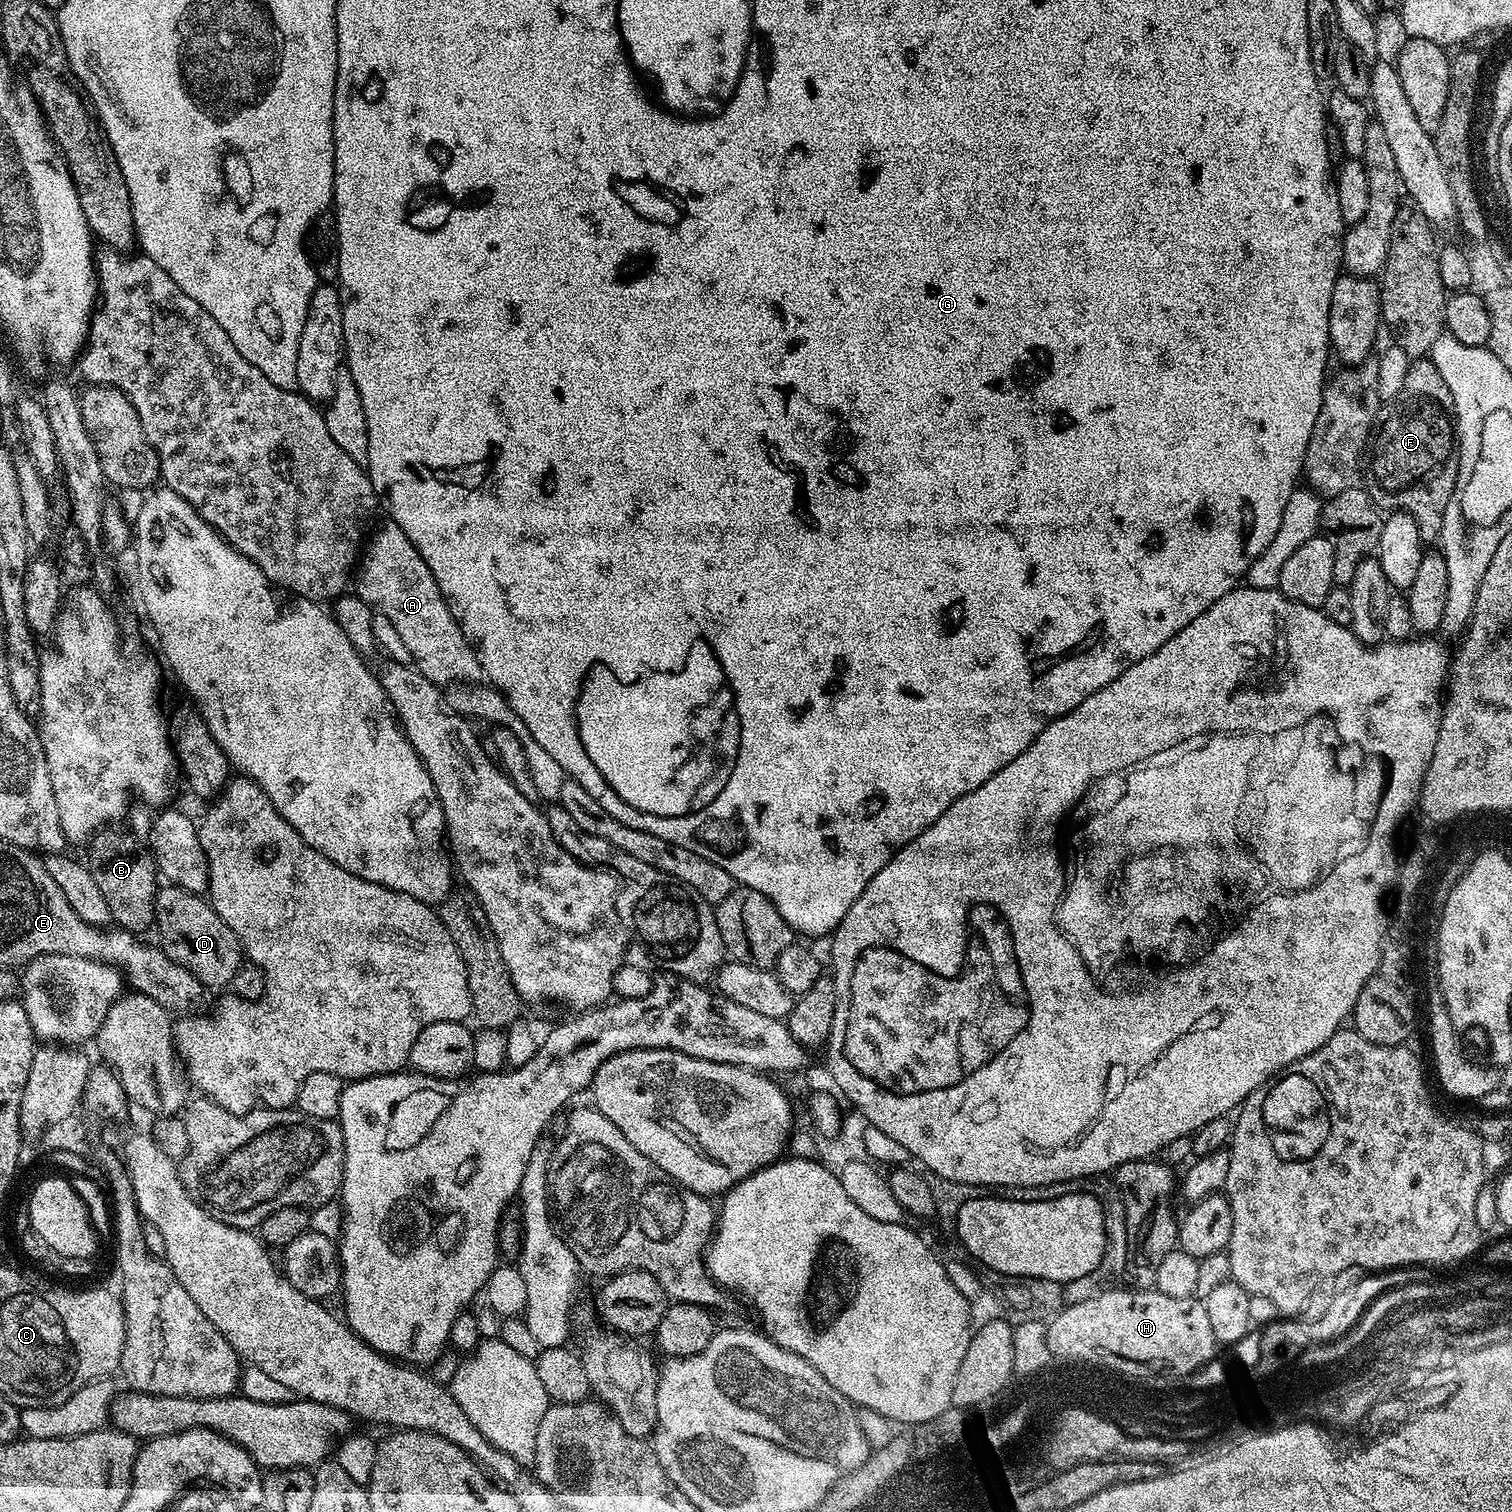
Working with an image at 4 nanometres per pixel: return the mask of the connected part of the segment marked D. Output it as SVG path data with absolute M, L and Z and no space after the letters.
M175 886L161 887L156 893L156 923L154 928L155 931L160 931L158 944L164 949L164 953L170 958L174 958L174 962L186 966L186 970L190 970L190 974L194 974L194 978L198 978L204 983L205 989L227 989L231 985L234 974L238 974L238 966L242 962L240 942L233 930L230 930L230 927L219 917L203 895L188 892L185 888Z

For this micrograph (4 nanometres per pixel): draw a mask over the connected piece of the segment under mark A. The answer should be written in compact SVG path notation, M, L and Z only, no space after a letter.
M385 521L374 536L369 537L357 578L355 593L390 622L412 656L413 667L424 677L441 686L474 684L483 677L476 649L461 630L460 623L453 618L425 559L397 523Z

